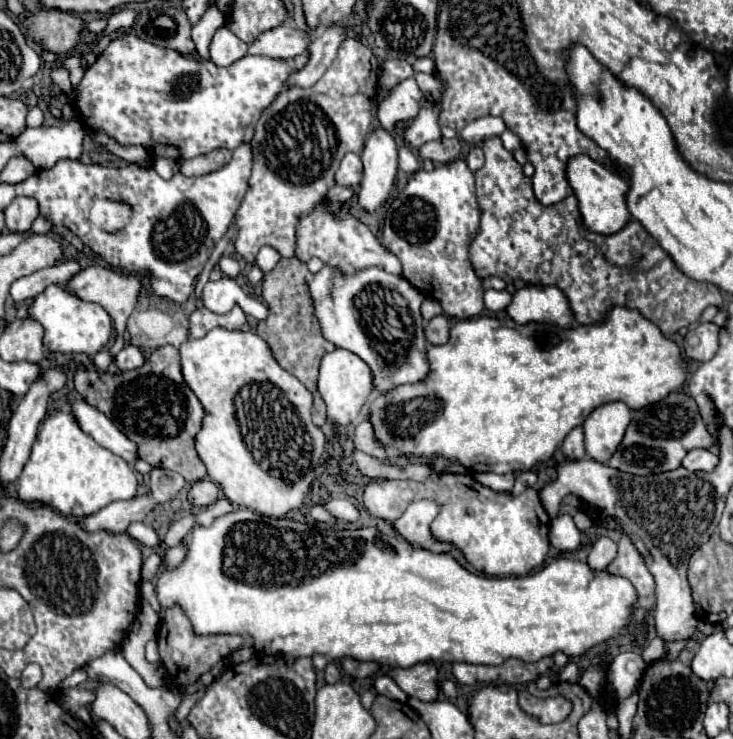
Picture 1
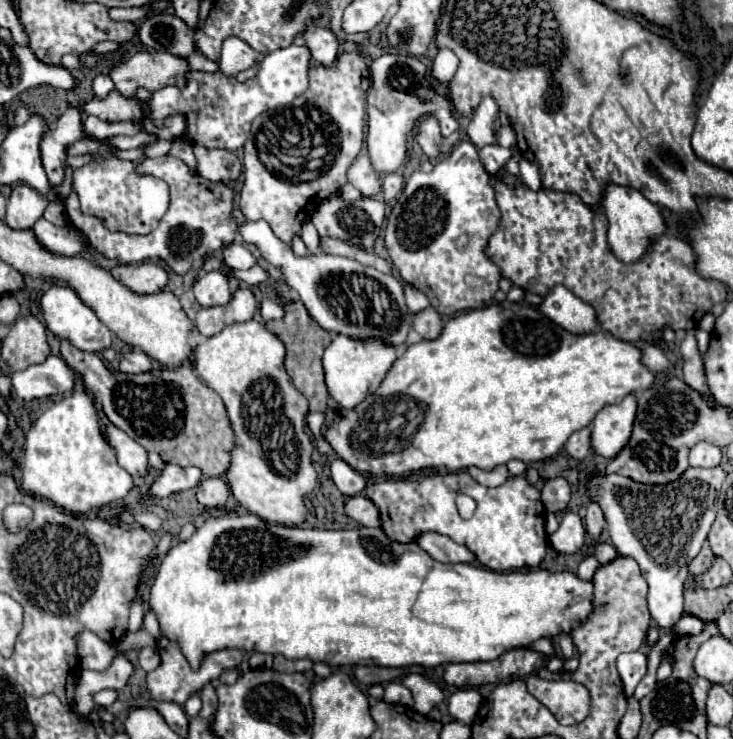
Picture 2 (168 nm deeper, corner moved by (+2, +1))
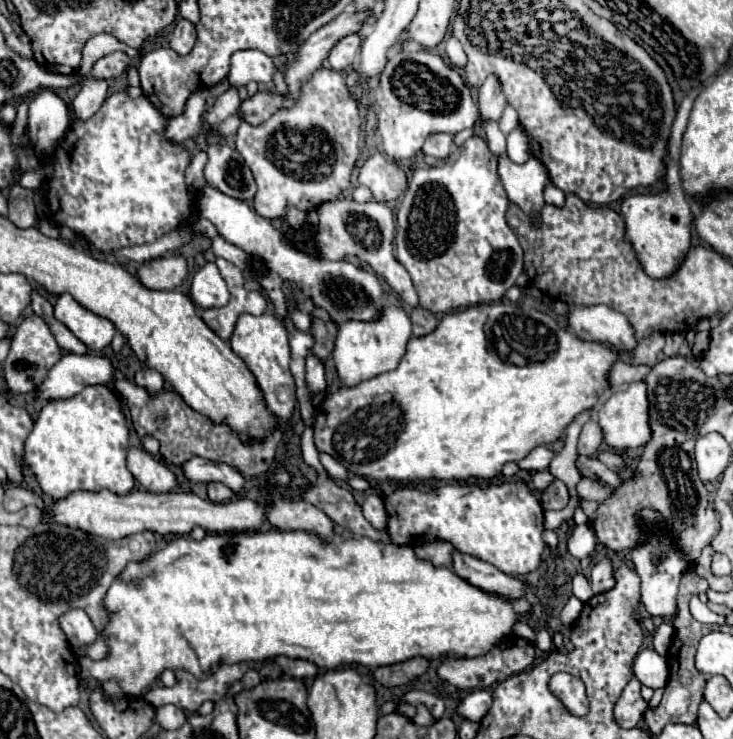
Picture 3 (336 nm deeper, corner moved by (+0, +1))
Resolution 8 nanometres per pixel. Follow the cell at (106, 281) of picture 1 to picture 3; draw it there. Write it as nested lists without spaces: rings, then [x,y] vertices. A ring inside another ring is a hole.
[[[168,256],[158,258],[144,264],[138,270],[138,278],[144,286],[152,290],[174,290],[182,284],[188,274],[188,264],[184,256]]]

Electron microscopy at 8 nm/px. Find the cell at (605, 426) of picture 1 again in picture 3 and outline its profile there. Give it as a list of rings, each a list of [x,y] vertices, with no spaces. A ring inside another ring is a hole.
[[[632,382],[622,390],[612,392],[612,396],[600,406],[598,410],[598,424],[604,430],[604,442],[612,450],[628,450],[628,448],[638,448],[646,446],[650,440],[650,422],[648,422],[648,392],[646,384]]]

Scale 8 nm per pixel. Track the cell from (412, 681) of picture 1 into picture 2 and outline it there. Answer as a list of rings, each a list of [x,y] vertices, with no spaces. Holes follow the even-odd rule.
[[[406,674],[400,682],[412,692],[416,702],[414,708],[420,714],[428,714],[434,706],[438,706],[444,700],[442,690],[434,682],[428,682],[422,674]]]

